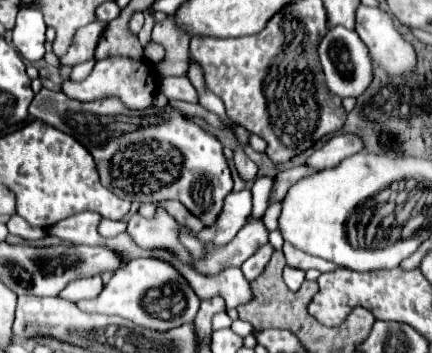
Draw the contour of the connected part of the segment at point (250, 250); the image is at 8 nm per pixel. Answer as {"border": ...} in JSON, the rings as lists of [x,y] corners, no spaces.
{"border":[[[250,218],[226,246],[206,246],[188,230],[180,230],[180,242],[190,248],[192,262],[200,274],[218,274],[222,268],[242,266],[260,246],[268,244],[268,234],[262,218]]]}

